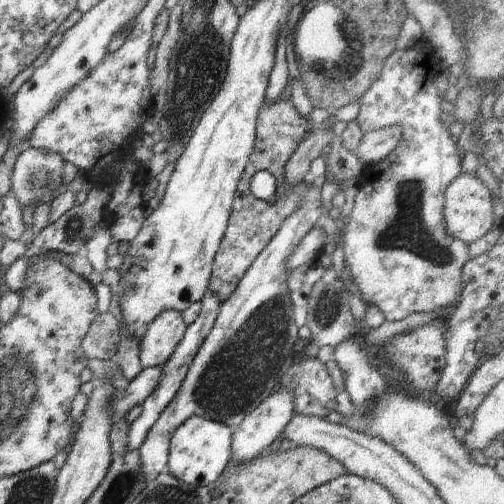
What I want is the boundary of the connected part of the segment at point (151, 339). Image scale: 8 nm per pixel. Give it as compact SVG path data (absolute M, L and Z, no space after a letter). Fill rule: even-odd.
M164 311L160 313L149 325L140 341L140 366L143 369L160 367L172 356L176 345L182 340L187 324L181 312Z

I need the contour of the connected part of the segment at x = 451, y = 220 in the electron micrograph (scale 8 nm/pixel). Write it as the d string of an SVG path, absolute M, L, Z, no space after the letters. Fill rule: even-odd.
M460 173L444 191L444 220L447 231L469 245L483 237L496 224L493 196L474 173Z

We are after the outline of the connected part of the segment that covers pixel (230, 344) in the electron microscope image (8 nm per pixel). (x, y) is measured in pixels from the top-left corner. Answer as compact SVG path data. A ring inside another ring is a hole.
M309 186L308 194L303 197L301 207L284 221L272 240L244 273L234 292L219 306L216 322L193 358L187 375L181 382L180 390L176 391L168 406L161 410L160 416L137 448L147 482L154 480L159 474L168 472L171 436L188 418L196 415L221 422L232 428L239 425L245 416L250 414L267 396L281 388L283 374L287 371L288 363L301 343L297 335L298 327L293 319L291 298L287 287L289 277L287 260L294 254L296 247L309 230L315 227L322 212L321 190Z

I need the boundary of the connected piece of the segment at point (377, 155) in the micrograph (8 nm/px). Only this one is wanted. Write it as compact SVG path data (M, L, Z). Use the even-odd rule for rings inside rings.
M398 125L369 130L363 133L355 153L364 166L372 166L394 152L402 139L403 130Z

